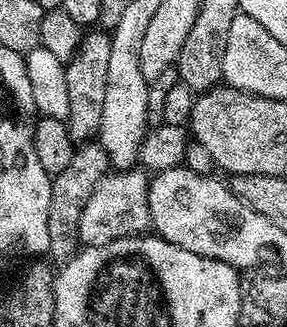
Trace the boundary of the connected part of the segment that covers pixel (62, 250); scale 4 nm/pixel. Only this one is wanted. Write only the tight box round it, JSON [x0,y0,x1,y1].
[47,140,110,264]

